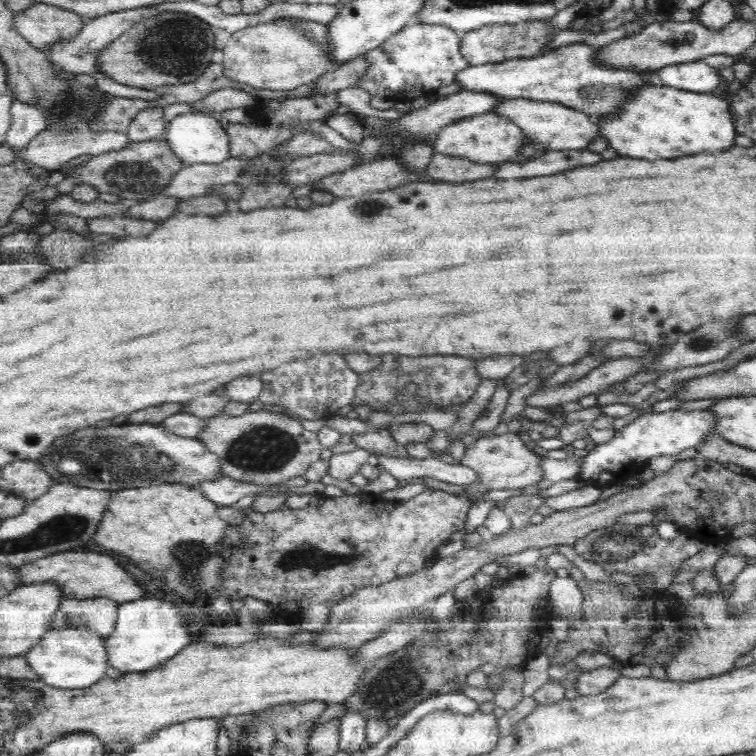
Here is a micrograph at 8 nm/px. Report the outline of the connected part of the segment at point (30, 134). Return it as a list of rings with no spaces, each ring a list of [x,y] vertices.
[[[14,101],[10,112],[11,123],[6,133],[5,144],[13,150],[24,150],[34,136],[50,128],[42,108]]]

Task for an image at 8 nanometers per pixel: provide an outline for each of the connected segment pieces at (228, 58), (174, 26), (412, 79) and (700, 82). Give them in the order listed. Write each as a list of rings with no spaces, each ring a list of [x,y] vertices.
[[[298,18],[260,22],[231,34],[220,59],[223,73],[232,82],[260,90],[294,90],[334,70],[334,65],[325,56],[326,42],[326,24]]]
[[[164,12],[131,26],[96,54],[96,58],[98,68],[112,80],[126,86],[155,90],[198,80],[214,60],[215,50],[214,28],[208,23],[191,14]]]
[[[418,21],[402,27],[386,42],[365,54],[367,70],[359,78],[356,88],[368,92],[368,96],[408,96],[408,100],[423,96],[422,92],[454,84],[457,72],[468,68],[459,52],[459,41],[463,33],[448,29],[447,26],[422,25]]]
[[[704,59],[663,66],[655,73],[664,85],[695,93],[712,93],[723,83],[719,70],[708,66]]]

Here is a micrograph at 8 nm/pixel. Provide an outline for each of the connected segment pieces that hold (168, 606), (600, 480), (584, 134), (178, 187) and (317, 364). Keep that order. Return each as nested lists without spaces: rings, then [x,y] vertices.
[[[136,598],[119,603],[114,632],[103,639],[103,644],[109,666],[123,673],[137,673],[172,658],[192,643],[191,637],[182,625],[180,609],[176,604],[158,598]]]
[[[671,409],[662,413],[651,412],[642,414],[630,424],[624,426],[620,432],[616,432],[616,435],[610,442],[596,445],[590,450],[590,452],[582,458],[580,471],[576,474],[576,478],[583,481],[585,483],[584,486],[594,485],[599,489],[603,489],[621,482],[626,476],[638,474],[646,468],[650,458],[654,458],[654,456],[679,455],[680,452],[686,449],[698,448],[698,445],[702,444],[702,442],[704,442],[708,436],[712,436],[712,434],[715,434],[714,430],[712,430],[712,414],[707,412],[707,409],[693,411]]]
[[[528,98],[502,100],[491,112],[514,121],[540,150],[561,151],[586,149],[598,136],[598,126],[589,114],[556,102],[538,102]]]
[[[230,157],[218,164],[196,163],[180,169],[159,196],[192,198],[204,196],[212,186],[232,183],[246,168],[244,159]]]
[[[314,354],[310,358],[298,358],[270,372],[262,372],[259,378],[263,387],[257,398],[263,404],[276,404],[298,414],[306,420],[328,419],[338,408],[348,406],[358,384],[358,373],[350,369],[342,354]]]

